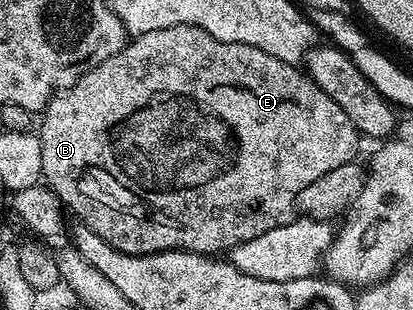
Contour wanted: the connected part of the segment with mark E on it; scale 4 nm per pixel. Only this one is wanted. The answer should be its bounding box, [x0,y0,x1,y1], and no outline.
[39,26,359,256]

